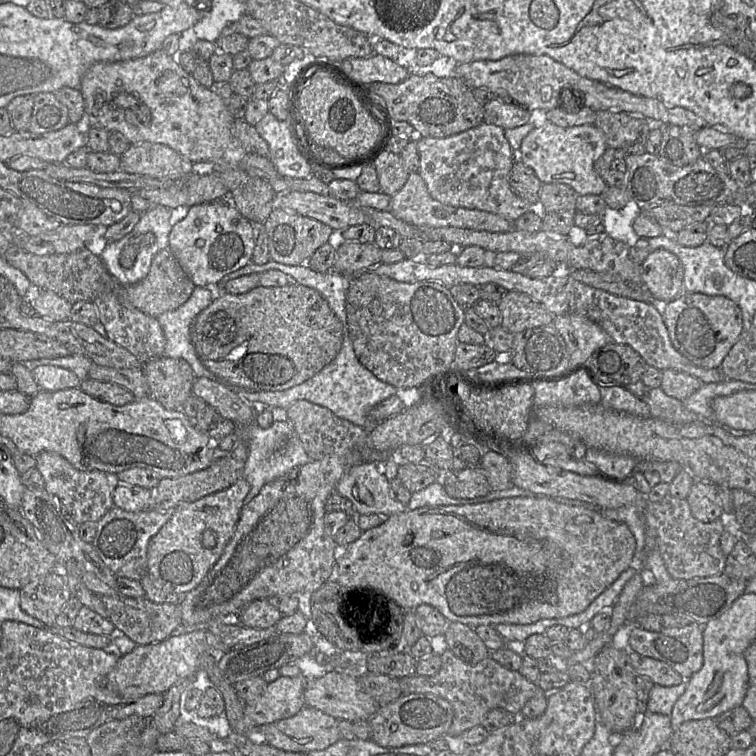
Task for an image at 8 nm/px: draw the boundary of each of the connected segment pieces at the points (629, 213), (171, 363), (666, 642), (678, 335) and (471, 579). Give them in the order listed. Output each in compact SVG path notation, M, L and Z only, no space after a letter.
M630 200L621 209L613 209L606 205L602 213L605 233L615 240L624 242L629 247L635 245L640 237L633 229L633 222L641 212L642 209L634 200Z
M158 357L143 362L142 371L149 385L149 396L168 410L181 410L184 401L192 394L195 375L189 364L177 358Z
M695 622L688 626L670 628L660 632L636 627L630 634L629 644L638 654L665 662L685 680L689 680L703 666L703 626Z
M685 292L660 308L673 347L699 367L719 369L743 329L739 306L723 295Z
M547 496L512 497L479 504L422 507L393 514L381 525L362 532L357 540L346 547L338 546L335 573L331 579L350 589L346 593L354 597L350 597L349 603L357 604L365 597L380 600L385 598L405 611L413 611L421 604L428 604L436 608L448 622L460 622L472 628L480 625L532 624L542 619L568 617L586 610L623 571L638 562L635 560L635 551L635 537L623 522L606 519L599 512L584 507L555 502Z

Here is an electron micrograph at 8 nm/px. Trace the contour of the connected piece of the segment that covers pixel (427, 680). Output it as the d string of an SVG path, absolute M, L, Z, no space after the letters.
M450 649L440 656L442 667L433 676L414 674L399 678L404 695L434 694L447 700L454 712L454 719L447 735L456 737L464 731L481 725L489 711L504 709L513 714L521 714L525 704L537 694L546 694L537 684L530 682L519 671L509 670L488 657L471 665L456 657Z

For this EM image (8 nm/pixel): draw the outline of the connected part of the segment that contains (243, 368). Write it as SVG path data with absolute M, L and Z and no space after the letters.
M291 281L282 287L263 287L259 285L246 293L238 295L225 292L217 293L211 304L201 311L193 321L191 340L203 366L225 385L253 391L282 391L307 381L336 357L342 347L344 328L345 325L336 317L328 302L318 291Z

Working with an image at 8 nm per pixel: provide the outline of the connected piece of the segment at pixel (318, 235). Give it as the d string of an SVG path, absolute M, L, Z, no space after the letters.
M274 208L262 224L267 234L270 259L286 265L305 264L312 254L328 242L332 228L294 212Z

